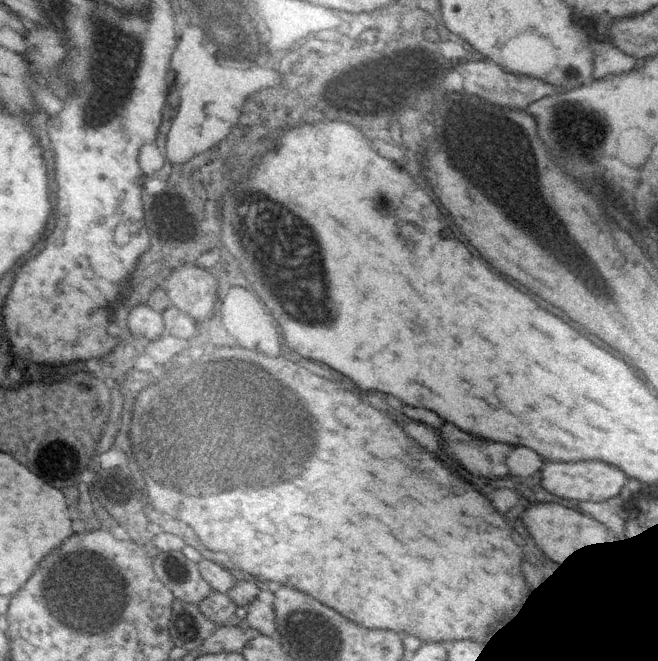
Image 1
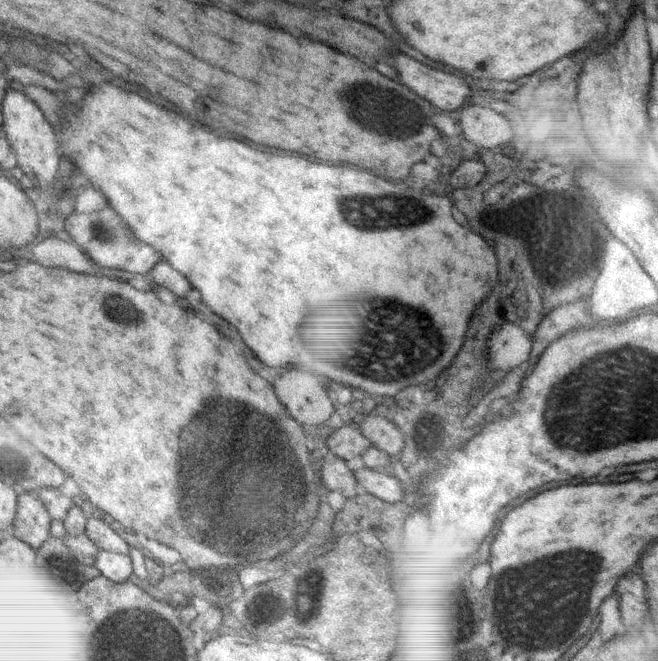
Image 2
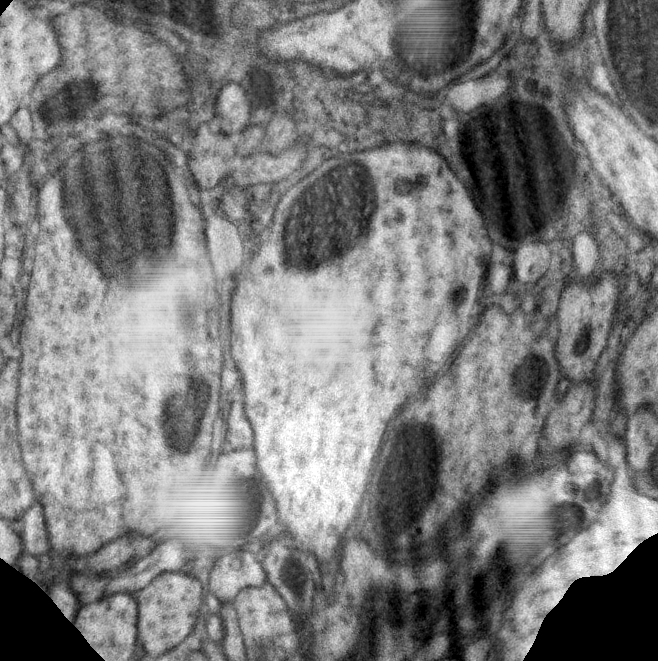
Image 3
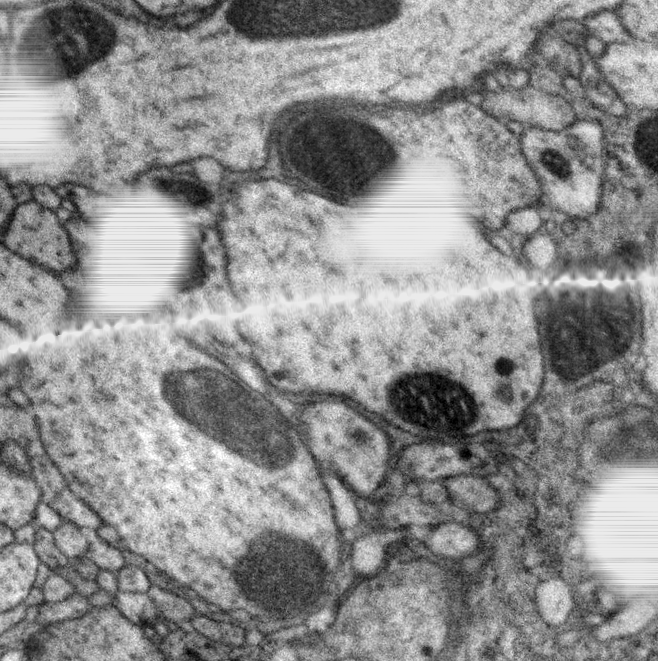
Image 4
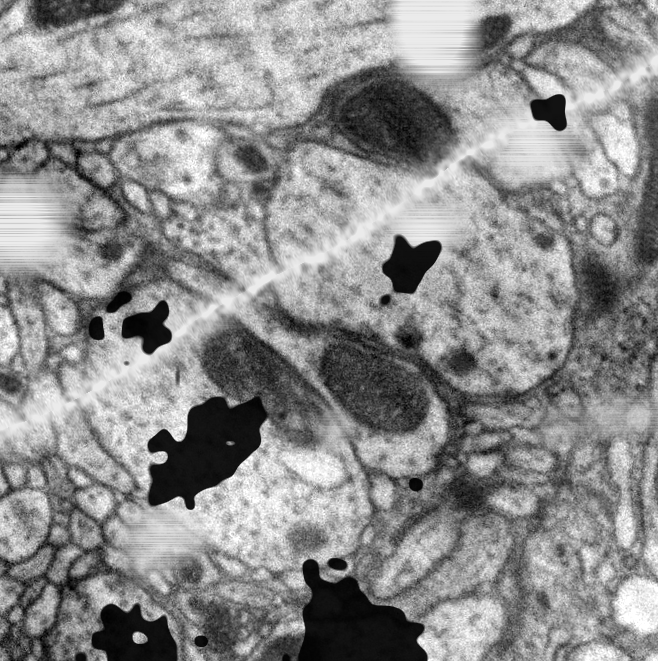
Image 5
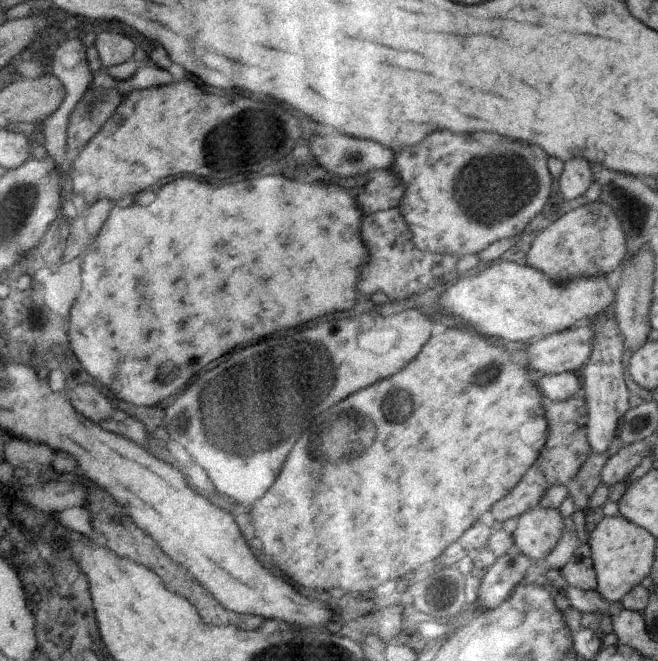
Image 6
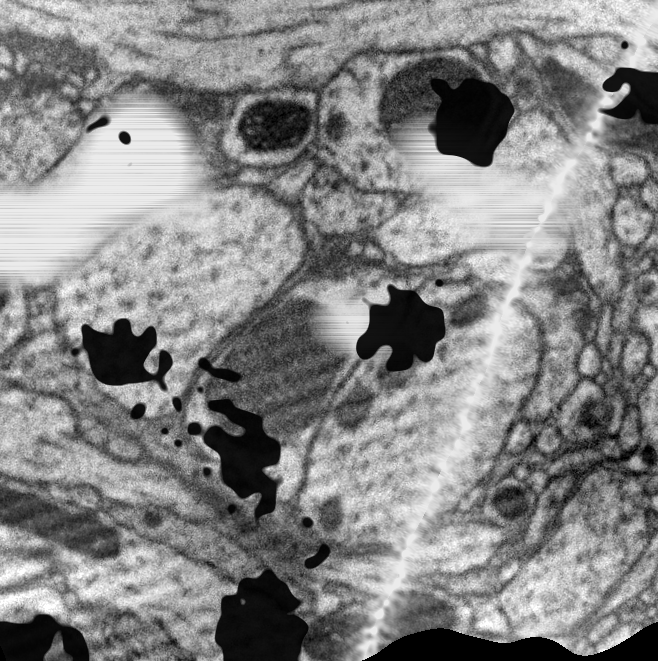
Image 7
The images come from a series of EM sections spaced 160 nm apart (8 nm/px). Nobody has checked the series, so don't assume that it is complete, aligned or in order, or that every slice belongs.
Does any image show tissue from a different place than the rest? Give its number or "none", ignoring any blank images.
none

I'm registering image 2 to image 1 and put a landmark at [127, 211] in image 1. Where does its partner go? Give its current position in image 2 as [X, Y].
[441, 445]

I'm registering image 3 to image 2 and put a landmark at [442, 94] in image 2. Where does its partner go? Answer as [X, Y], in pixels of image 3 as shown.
[554, 379]

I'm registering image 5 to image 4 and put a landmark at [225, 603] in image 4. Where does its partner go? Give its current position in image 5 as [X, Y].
[233, 556]

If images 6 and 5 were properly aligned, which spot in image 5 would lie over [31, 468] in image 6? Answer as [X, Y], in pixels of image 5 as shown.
[617, 475]

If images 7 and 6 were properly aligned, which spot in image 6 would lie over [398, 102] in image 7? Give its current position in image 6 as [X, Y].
[444, 169]

